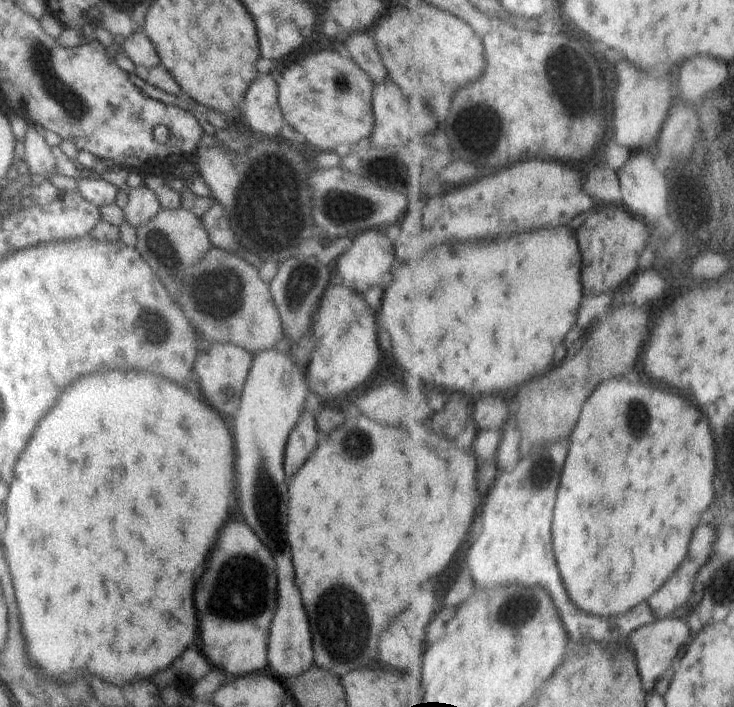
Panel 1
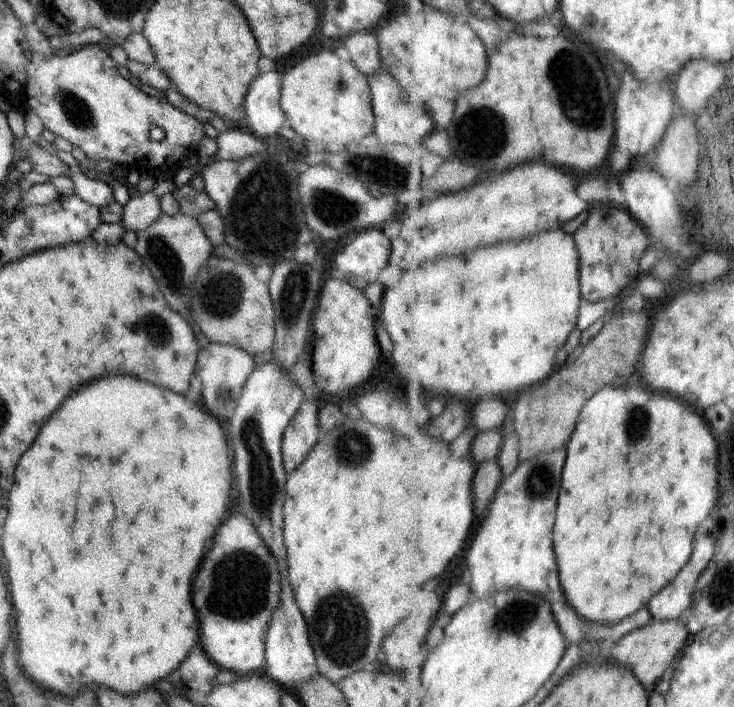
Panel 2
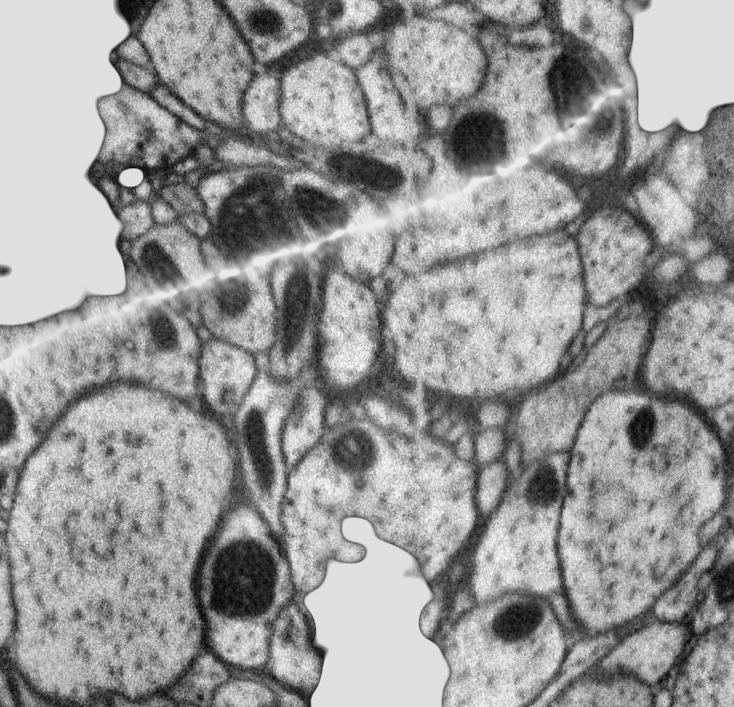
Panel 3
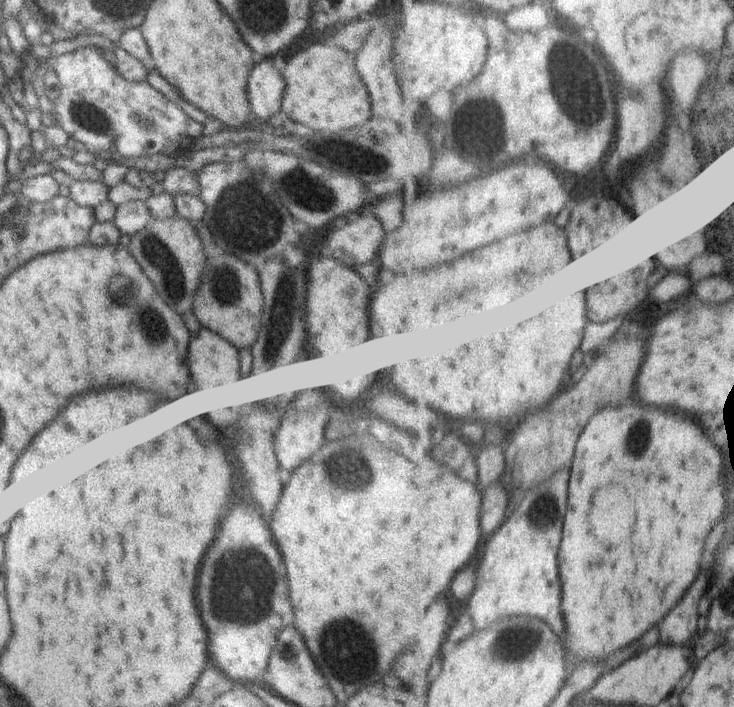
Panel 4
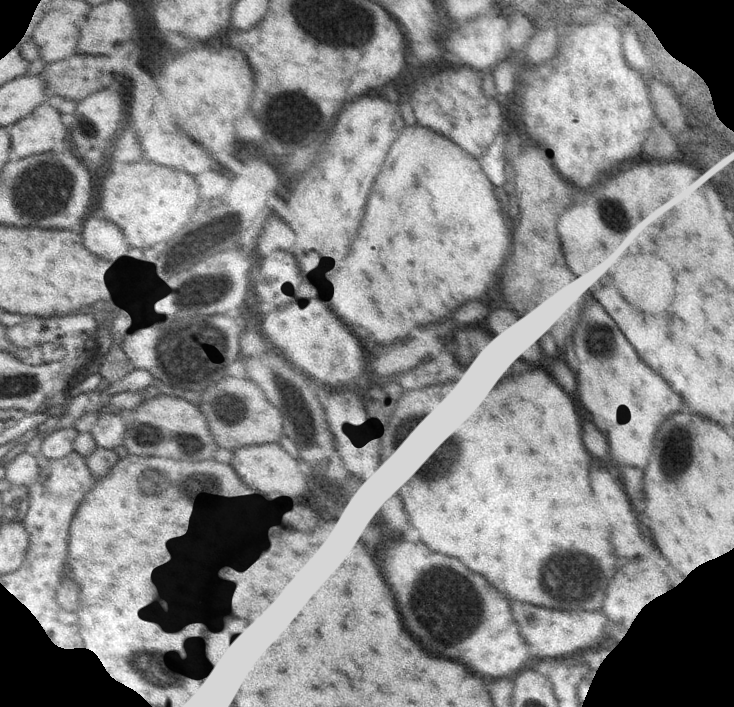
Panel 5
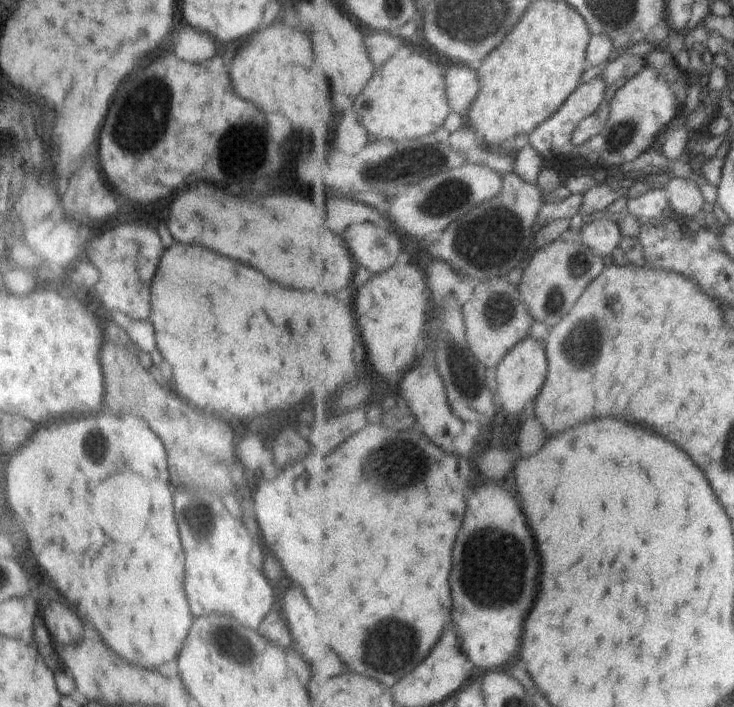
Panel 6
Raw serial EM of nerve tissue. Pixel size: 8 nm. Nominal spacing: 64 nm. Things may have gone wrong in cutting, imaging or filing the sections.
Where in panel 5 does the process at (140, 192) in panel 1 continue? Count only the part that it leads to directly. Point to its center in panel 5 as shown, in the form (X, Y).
(109, 430)

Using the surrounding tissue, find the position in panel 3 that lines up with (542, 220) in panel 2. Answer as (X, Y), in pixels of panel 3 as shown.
(547, 218)

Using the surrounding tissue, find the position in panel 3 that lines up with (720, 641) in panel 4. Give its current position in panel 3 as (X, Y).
(717, 623)

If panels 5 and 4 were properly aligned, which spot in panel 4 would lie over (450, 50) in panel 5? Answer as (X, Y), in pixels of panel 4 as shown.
(637, 199)

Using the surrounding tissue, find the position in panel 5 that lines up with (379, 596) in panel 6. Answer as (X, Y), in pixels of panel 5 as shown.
(543, 537)

